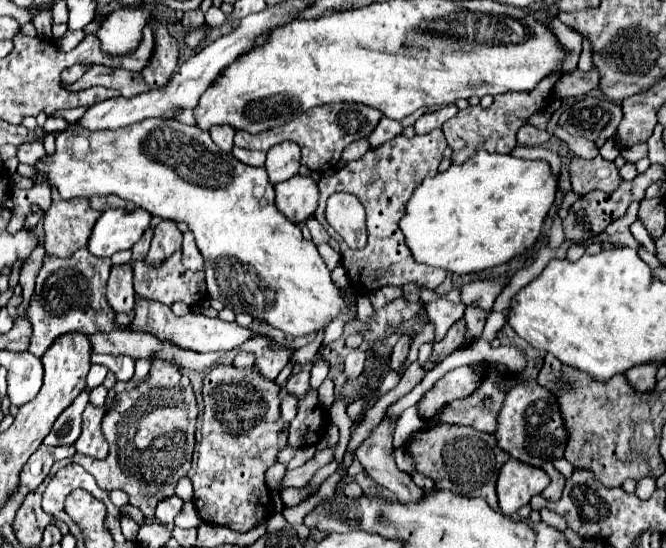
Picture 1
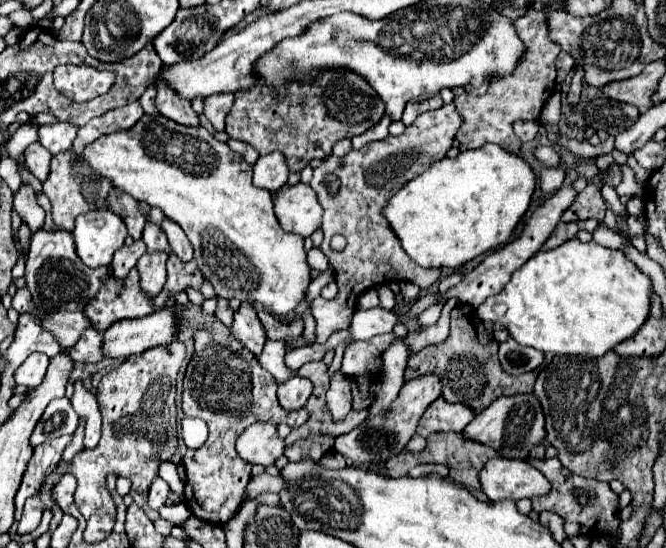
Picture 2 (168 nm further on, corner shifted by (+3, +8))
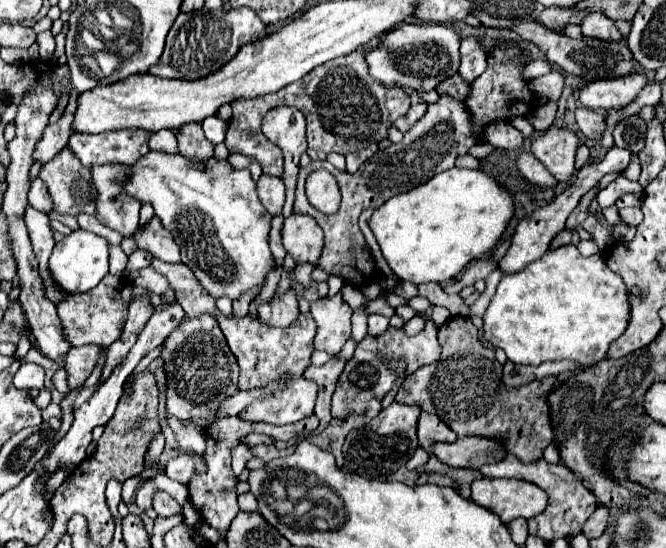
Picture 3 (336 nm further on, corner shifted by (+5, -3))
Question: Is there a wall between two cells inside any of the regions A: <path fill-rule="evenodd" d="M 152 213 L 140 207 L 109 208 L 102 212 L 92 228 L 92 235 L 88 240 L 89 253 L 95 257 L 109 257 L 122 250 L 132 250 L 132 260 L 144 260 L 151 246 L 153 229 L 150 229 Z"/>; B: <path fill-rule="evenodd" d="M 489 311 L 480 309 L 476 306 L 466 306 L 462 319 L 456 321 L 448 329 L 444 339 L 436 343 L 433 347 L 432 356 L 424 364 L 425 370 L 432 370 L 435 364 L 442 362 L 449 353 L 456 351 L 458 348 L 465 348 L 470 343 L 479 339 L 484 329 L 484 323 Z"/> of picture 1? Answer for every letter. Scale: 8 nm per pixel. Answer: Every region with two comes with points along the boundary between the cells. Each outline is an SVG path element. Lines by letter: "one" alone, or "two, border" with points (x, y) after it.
A: two, border (148, 228), (139, 238), (131, 248)
B: two, border (462, 318), (465, 320), (466, 327), (464, 340), (460, 344), (461, 347)

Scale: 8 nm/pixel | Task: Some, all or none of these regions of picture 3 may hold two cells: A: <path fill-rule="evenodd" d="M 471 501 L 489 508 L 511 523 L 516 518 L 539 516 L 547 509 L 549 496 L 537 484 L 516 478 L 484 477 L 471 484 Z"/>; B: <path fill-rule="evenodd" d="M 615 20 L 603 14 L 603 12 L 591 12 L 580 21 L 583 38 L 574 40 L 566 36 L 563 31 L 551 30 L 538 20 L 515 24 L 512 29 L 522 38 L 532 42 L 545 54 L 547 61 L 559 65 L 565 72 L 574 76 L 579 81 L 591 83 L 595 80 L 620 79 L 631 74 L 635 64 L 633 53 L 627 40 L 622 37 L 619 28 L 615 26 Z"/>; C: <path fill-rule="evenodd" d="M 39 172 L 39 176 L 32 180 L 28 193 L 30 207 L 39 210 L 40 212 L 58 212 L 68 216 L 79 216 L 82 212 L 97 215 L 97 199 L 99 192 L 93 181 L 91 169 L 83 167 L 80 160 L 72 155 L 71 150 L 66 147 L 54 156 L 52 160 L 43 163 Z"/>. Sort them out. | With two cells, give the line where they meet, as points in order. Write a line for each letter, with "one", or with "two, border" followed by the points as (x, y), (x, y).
A: one
B: two, border (583, 37), (596, 37), (608, 40), (622, 38)
C: two, border (37, 177), (46, 186), (51, 198), (52, 209)

